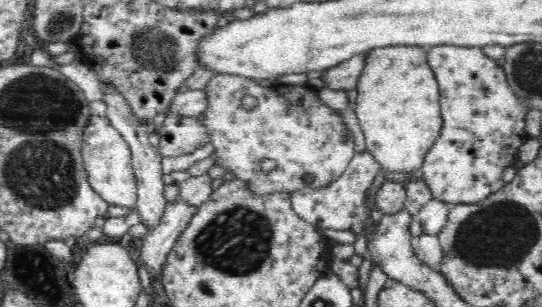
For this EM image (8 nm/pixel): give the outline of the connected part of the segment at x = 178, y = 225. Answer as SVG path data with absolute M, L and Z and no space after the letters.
M183 197L166 200L162 220L149 236L142 240L141 263L145 264L151 278L158 278L158 268L162 256L170 250L179 233L189 224L191 217L198 211L197 203Z

